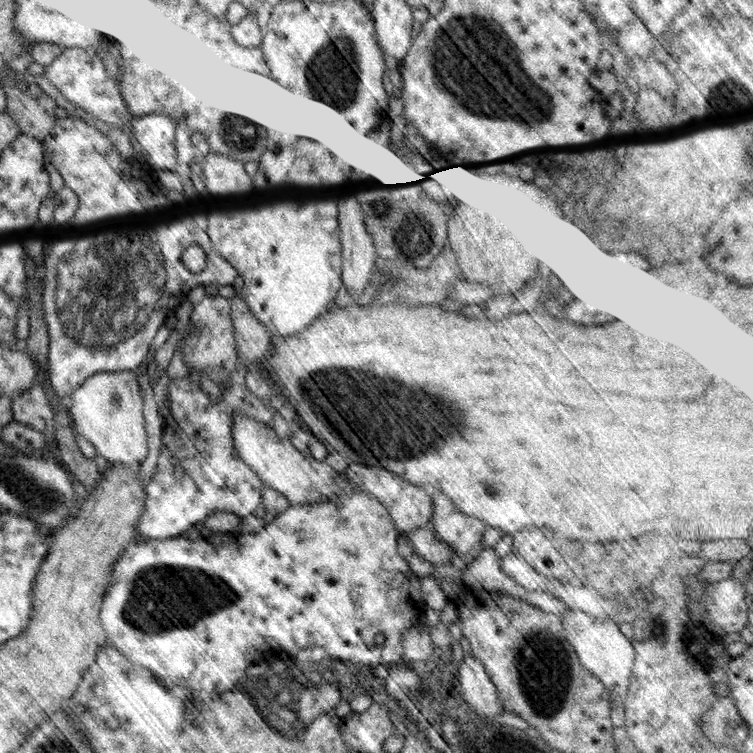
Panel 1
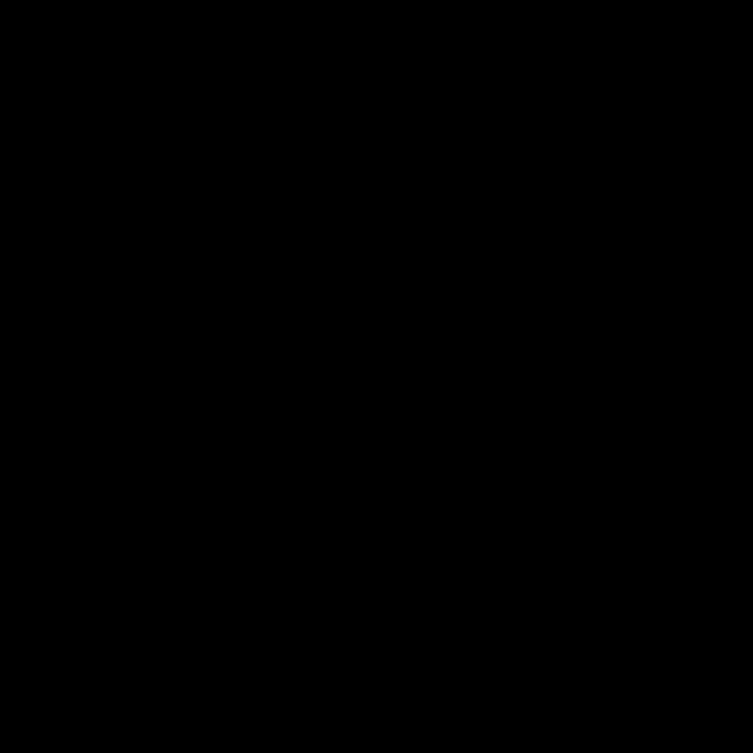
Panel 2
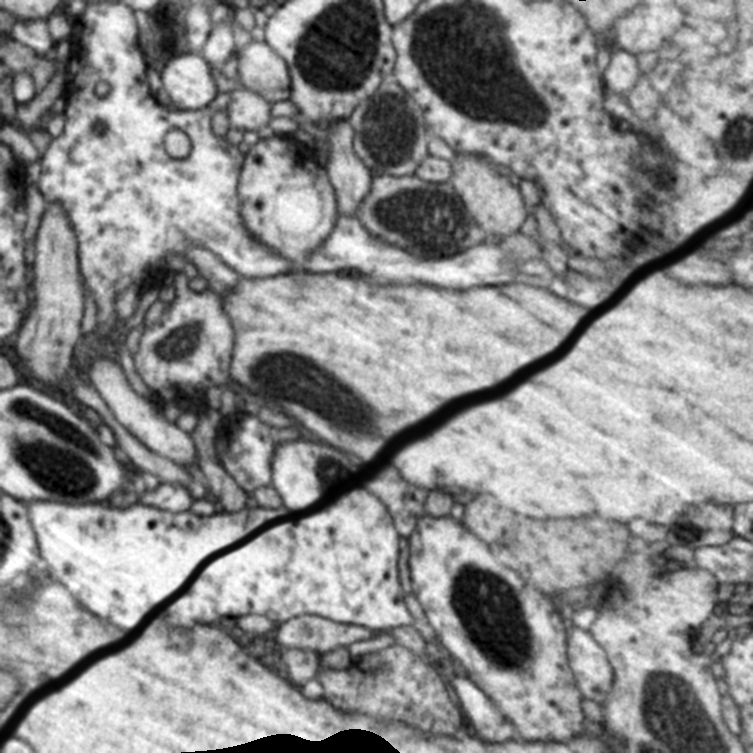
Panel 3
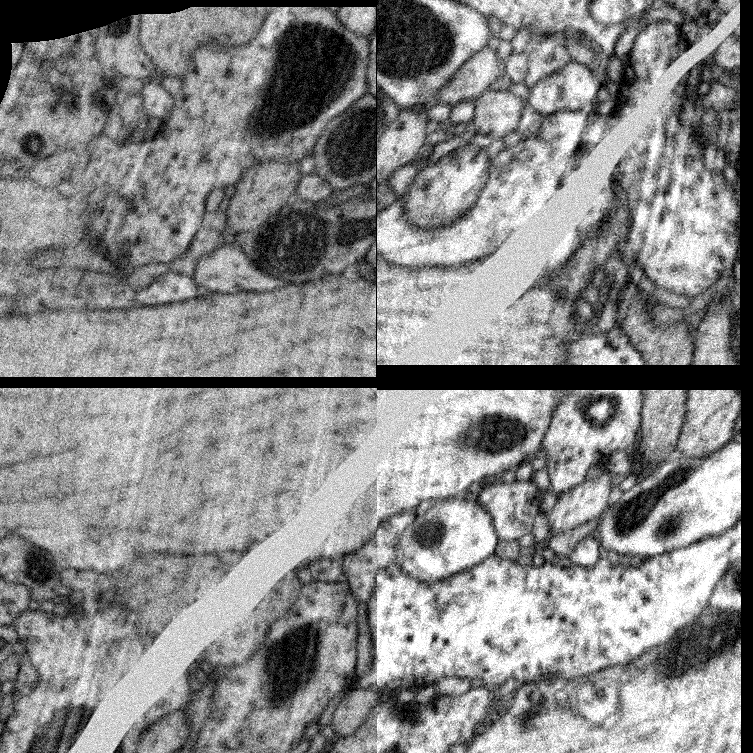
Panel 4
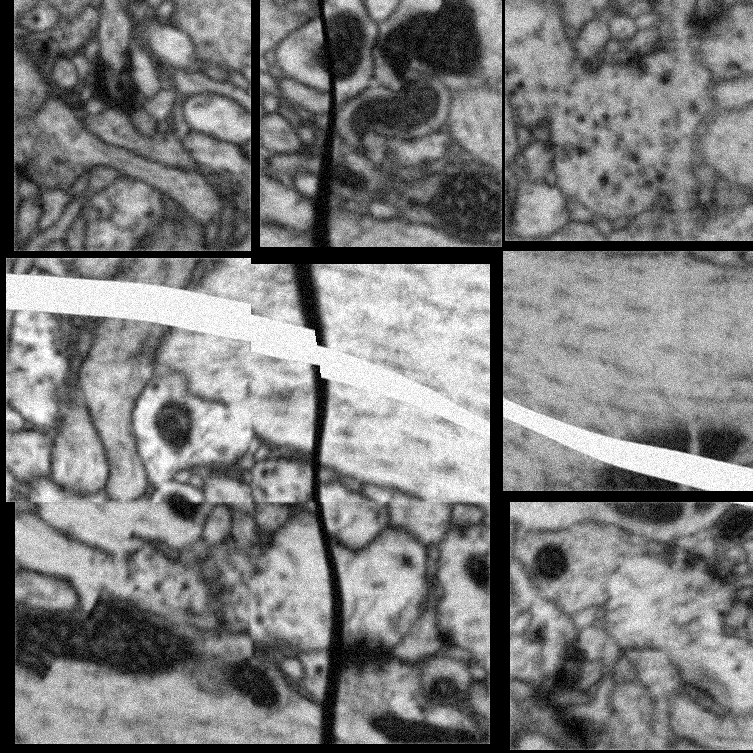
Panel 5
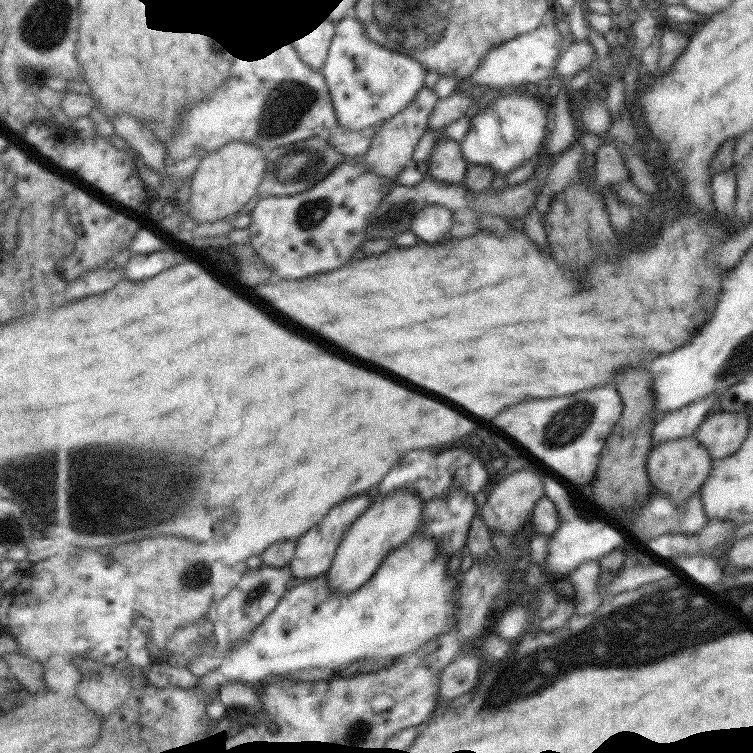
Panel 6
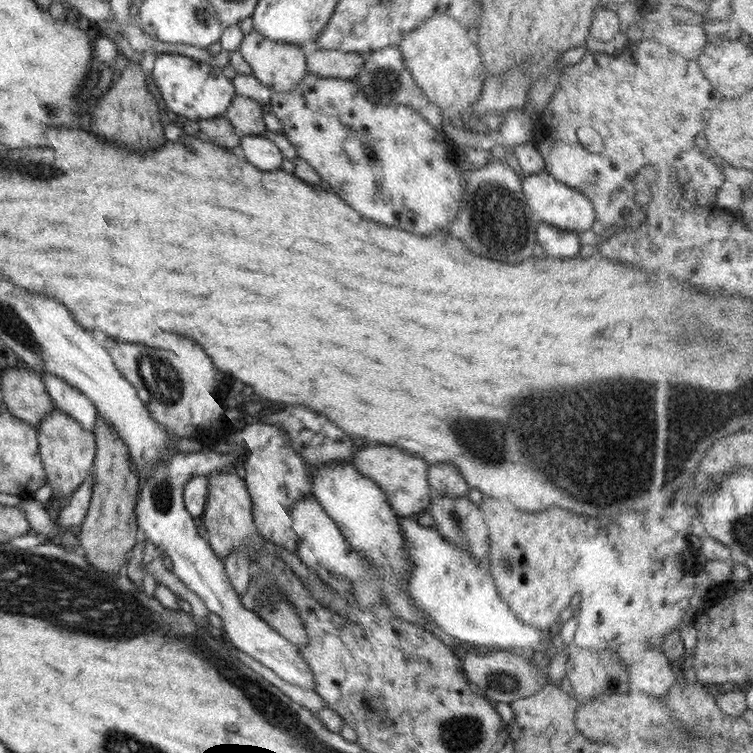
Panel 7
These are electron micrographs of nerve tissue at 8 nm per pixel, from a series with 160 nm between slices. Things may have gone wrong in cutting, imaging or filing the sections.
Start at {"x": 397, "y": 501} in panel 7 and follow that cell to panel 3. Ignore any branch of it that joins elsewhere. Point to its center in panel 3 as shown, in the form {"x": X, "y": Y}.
{"x": 405, "y": 503}

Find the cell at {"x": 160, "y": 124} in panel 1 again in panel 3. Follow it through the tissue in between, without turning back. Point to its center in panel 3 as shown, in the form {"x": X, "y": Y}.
{"x": 187, "y": 81}

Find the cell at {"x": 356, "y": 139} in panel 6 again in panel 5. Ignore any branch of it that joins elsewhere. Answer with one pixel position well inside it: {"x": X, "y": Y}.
{"x": 316, "y": 103}

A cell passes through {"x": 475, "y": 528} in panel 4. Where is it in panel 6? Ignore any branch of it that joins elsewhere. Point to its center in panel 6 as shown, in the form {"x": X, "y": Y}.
{"x": 369, "y": 540}

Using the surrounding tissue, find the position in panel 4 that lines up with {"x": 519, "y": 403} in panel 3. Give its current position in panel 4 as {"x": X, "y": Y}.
{"x": 202, "y": 448}

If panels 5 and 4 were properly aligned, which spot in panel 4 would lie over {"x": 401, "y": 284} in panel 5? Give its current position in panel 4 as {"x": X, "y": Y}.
{"x": 325, "y": 313}

